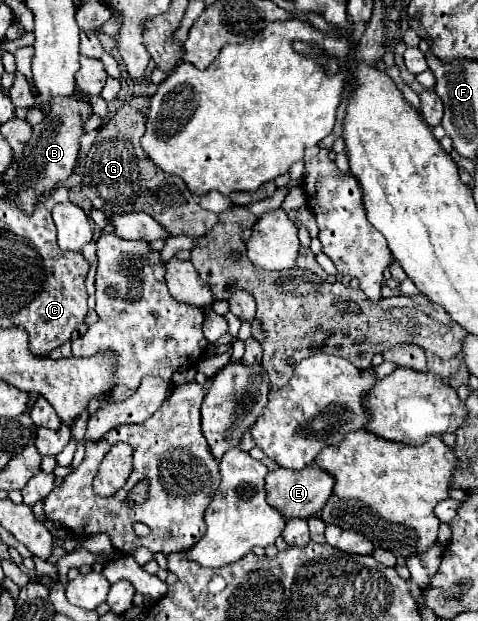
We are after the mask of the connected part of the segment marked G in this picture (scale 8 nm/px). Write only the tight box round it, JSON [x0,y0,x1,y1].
[81,102,217,236]

